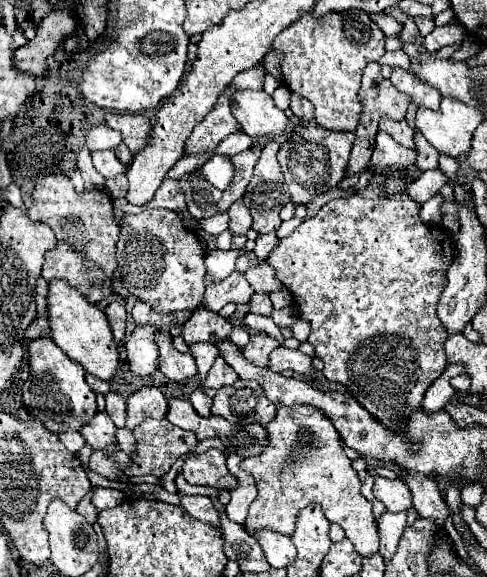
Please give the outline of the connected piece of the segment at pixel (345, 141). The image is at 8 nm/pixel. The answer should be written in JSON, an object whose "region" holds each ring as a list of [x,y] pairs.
{"region":[[[291,91],[291,111],[299,119],[307,119],[303,127],[297,129],[297,133],[279,149],[279,163],[285,175],[285,183],[289,187],[291,201],[295,205],[309,205],[319,193],[325,193],[333,187],[337,187],[343,177],[347,175],[347,163],[351,157],[351,147],[353,147],[353,133],[341,133],[341,131],[327,131],[319,127],[313,121],[313,105]]]}

